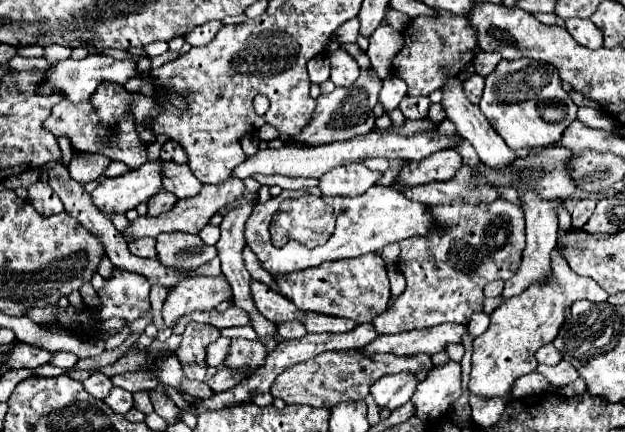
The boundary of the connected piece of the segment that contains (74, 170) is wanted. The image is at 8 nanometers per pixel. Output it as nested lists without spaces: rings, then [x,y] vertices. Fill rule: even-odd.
[[[74,153],[68,171],[74,181],[84,185],[88,181],[100,179],[110,163],[112,161],[108,157],[102,157],[100,153]]]

